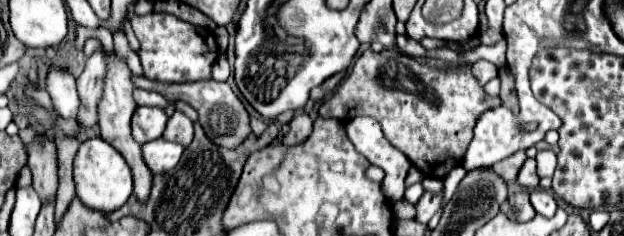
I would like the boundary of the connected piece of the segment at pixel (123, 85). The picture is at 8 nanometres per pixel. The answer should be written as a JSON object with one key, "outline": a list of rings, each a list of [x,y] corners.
{"outline":[[[108,58],[108,74],[104,78],[104,96],[100,100],[100,132],[102,132],[102,138],[112,144],[122,156],[124,160],[128,162],[130,170],[132,170],[132,178],[134,178],[134,196],[144,204],[148,200],[148,194],[150,194],[150,188],[152,188],[152,172],[150,168],[144,164],[142,160],[142,150],[140,150],[140,144],[132,138],[132,128],[130,128],[130,118],[136,110],[136,104],[134,104],[134,98],[132,98],[132,90],[134,90],[134,84],[130,80],[132,72],[130,68],[120,60],[120,58]]]}

